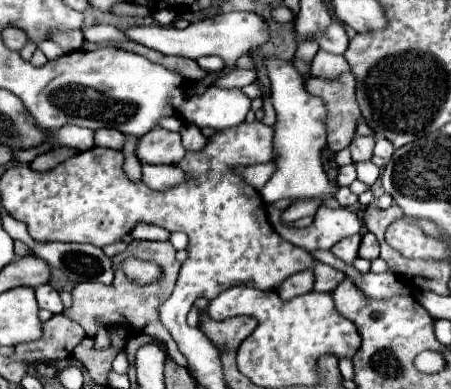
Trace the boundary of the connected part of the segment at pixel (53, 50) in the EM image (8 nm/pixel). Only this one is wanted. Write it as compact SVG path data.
M52 40L38 42L38 44L36 44L36 48L38 48L38 50L42 50L42 52L46 54L46 58L48 58L48 60L52 60L52 58L58 58L58 56L62 56L62 54L64 54L64 52L60 50L60 46L58 46L58 44L54 44Z

